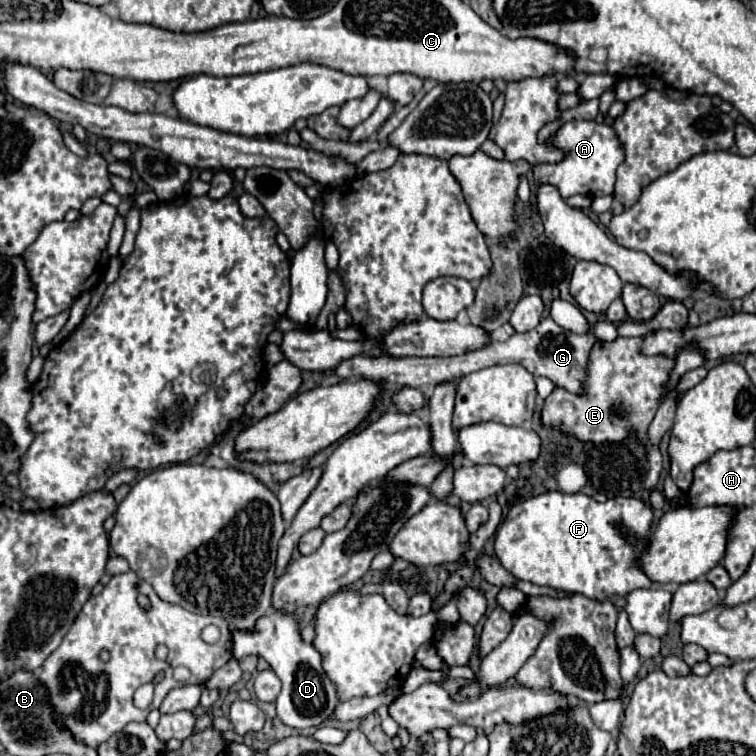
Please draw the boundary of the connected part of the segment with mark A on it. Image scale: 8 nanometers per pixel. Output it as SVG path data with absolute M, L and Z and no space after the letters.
M572 120L558 128L552 144L554 148L564 152L564 158L556 164L536 164L532 168L536 188L542 184L552 184L558 188L564 200L574 194L586 194L590 198L596 198L614 192L616 168L624 160L624 150L620 140L616 140L616 134L612 132L612 126L598 124L594 120Z

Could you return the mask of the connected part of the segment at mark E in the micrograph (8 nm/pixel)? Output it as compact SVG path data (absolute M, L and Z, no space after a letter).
M618 336L612 342L594 342L590 354L588 354L588 368L586 368L586 378L584 378L584 392L582 394L572 394L560 386L554 388L554 392L544 400L542 406L542 426L560 430L562 434L574 436L580 442L622 442L630 436L630 430L636 434L636 442L648 440L648 426L660 406L660 398L666 392L670 372L676 364L676 358L668 358L664 354L656 356L646 356L640 352L642 348L642 336L638 338L622 338Z

